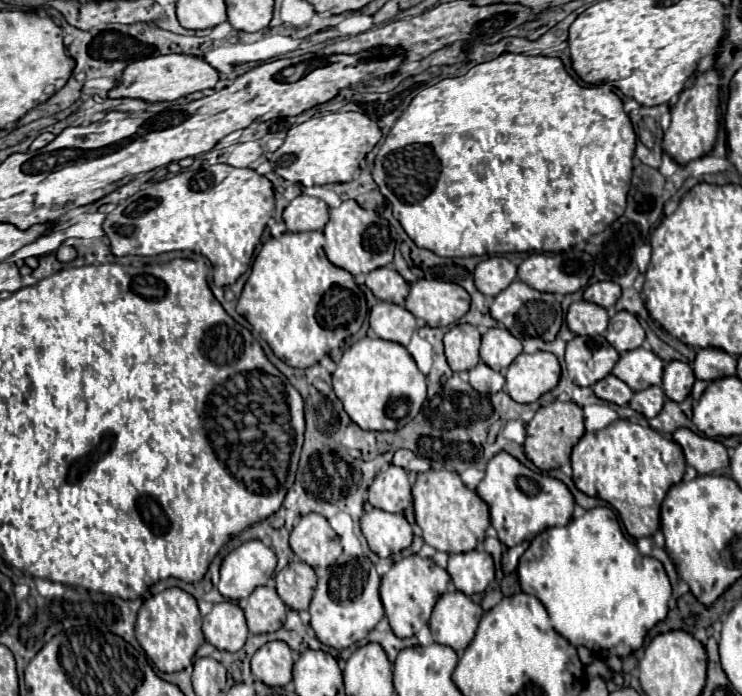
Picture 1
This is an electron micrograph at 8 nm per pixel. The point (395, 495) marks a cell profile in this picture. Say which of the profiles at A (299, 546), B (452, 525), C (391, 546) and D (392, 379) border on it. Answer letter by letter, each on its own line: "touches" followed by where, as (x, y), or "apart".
A: apart
B: touches (411, 492)
C: touches (386, 510)
D: apart

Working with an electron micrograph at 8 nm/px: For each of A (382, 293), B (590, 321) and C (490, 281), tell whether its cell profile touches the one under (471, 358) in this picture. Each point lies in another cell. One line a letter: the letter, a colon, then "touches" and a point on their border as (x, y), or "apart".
A: apart
B: apart
C: apart

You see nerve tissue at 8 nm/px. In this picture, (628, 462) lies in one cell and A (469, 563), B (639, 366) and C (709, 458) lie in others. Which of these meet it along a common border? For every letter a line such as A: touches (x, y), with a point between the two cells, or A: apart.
A: apart
B: apart
C: touches (681, 450)

